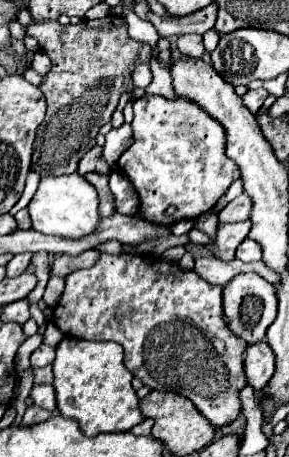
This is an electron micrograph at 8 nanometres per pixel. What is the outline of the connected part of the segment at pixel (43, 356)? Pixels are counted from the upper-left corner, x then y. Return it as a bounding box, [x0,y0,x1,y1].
[30,344,56,368]

